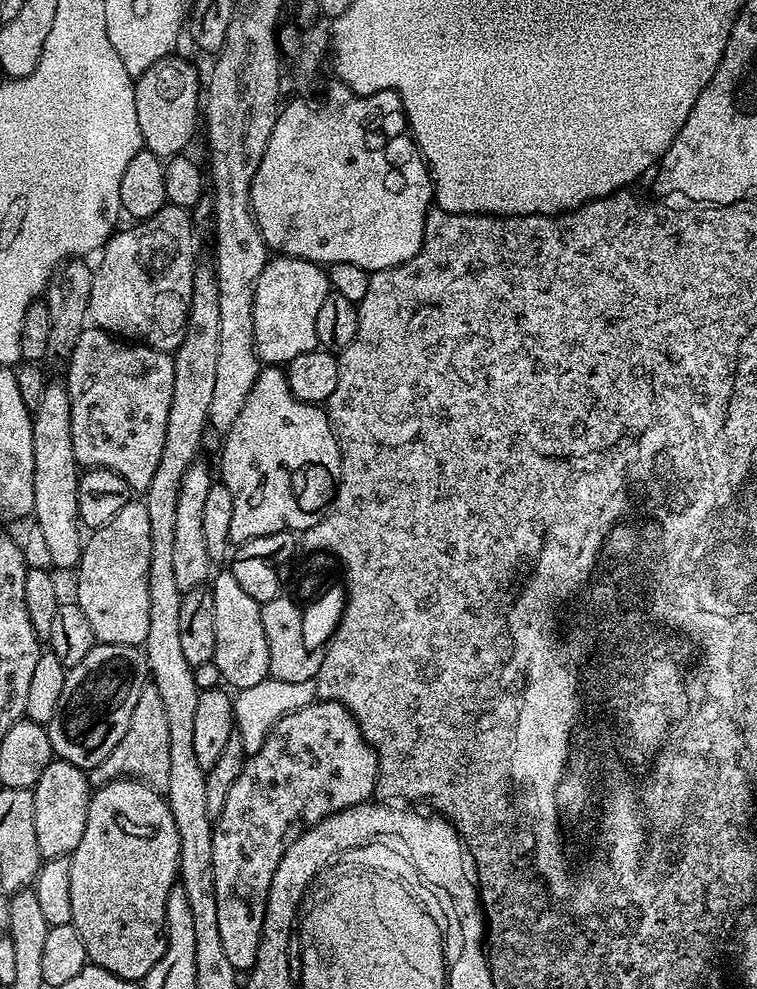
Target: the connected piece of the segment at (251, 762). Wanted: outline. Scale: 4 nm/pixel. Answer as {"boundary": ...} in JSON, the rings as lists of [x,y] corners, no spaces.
{"boundary":[[[317,698],[302,706],[302,710],[283,716],[266,734],[262,750],[245,759],[242,774],[238,774],[234,786],[230,786],[226,806],[222,806],[222,814],[215,817],[212,826],[218,931],[226,958],[237,973],[247,973],[256,965],[270,882],[274,878],[274,870],[278,870],[278,862],[282,862],[282,854],[286,854],[289,846],[307,828],[313,828],[330,814],[371,801],[376,792],[377,778],[376,753],[364,741],[362,730],[348,708],[333,700]]]}

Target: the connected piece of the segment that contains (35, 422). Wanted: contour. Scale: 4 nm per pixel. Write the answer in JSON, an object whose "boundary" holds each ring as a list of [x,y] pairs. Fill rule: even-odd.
{"boundary":[[[45,383],[44,392],[35,401],[32,412],[32,437],[34,438],[34,521],[44,539],[43,551],[50,558],[52,568],[75,569],[80,562],[82,525],[78,514],[78,482],[80,472],[74,458],[74,438],[70,434],[70,398],[67,383]]]}

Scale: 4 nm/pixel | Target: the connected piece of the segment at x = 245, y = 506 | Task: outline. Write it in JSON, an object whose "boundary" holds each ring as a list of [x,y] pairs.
{"boundary":[[[261,367],[258,378],[254,378],[254,386],[250,386],[250,394],[246,394],[246,403],[242,405],[238,418],[234,418],[234,426],[230,426],[230,430],[224,436],[222,447],[224,449],[220,452],[220,472],[218,468],[218,476],[226,486],[226,490],[230,490],[230,498],[234,498],[234,515],[230,522],[230,538],[233,545],[239,546],[246,543],[247,540],[266,534],[278,534],[279,532],[302,534],[310,526],[319,522],[324,517],[324,513],[332,507],[332,501],[336,498],[336,486],[340,482],[340,447],[336,441],[332,423],[328,421],[327,411],[321,405],[307,404],[301,400],[296,400],[294,394],[290,394],[288,373],[283,367]]]}

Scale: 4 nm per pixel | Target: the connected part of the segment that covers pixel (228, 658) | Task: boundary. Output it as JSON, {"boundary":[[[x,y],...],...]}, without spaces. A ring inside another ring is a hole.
{"boundary":[[[230,570],[219,572],[217,571],[210,580],[214,594],[214,634],[216,635],[216,649],[212,659],[216,661],[221,681],[229,689],[239,690],[269,679],[270,650],[266,650],[266,630],[262,630],[261,604],[250,598],[250,594],[242,590],[242,586],[238,586],[238,578],[234,578]]]}

